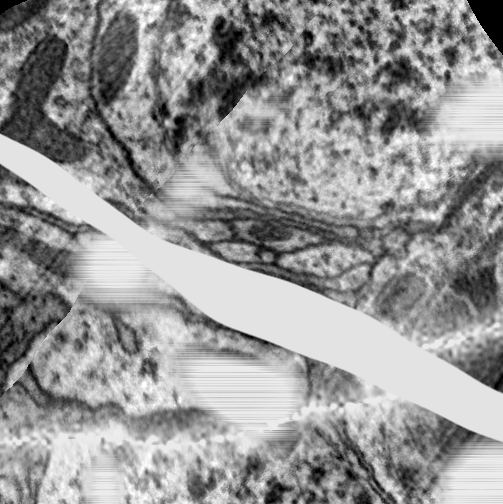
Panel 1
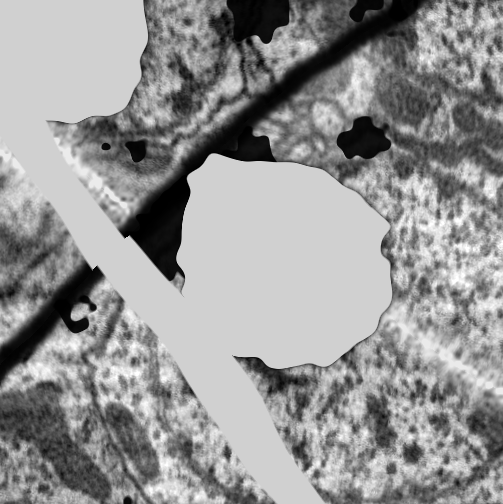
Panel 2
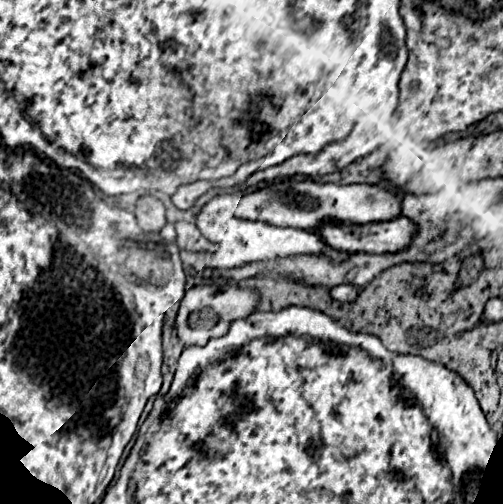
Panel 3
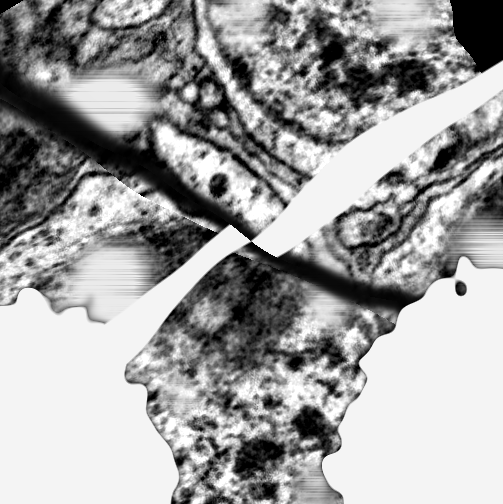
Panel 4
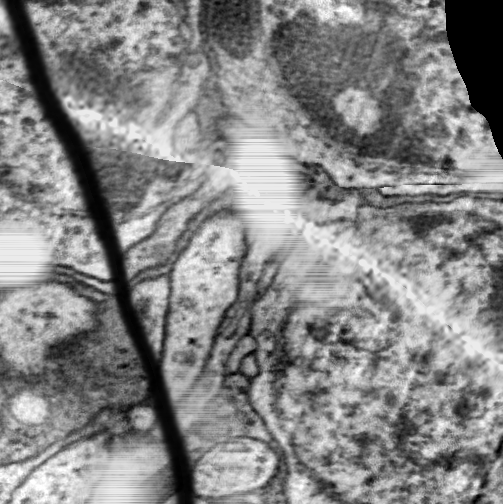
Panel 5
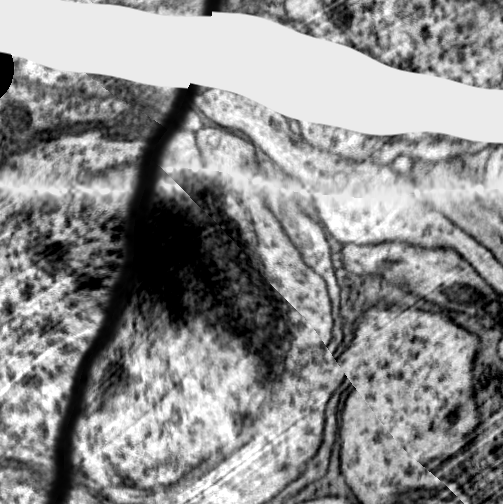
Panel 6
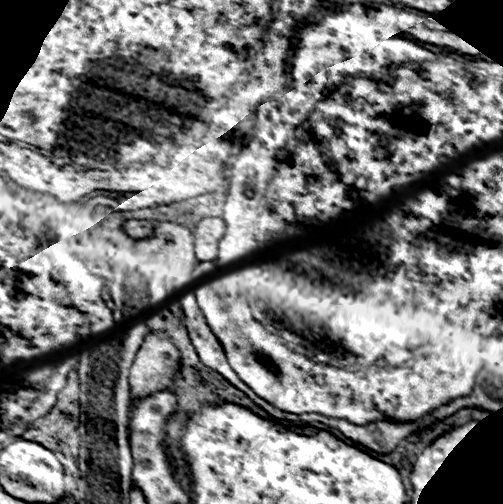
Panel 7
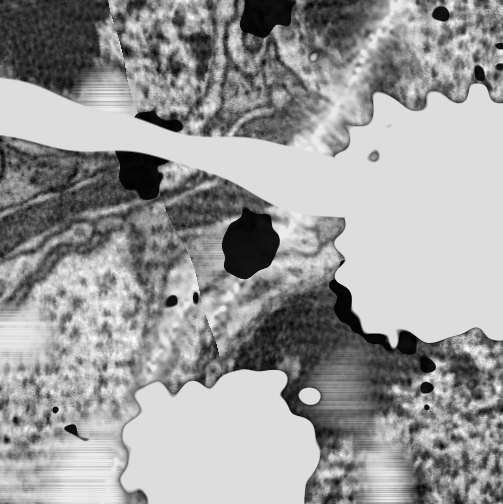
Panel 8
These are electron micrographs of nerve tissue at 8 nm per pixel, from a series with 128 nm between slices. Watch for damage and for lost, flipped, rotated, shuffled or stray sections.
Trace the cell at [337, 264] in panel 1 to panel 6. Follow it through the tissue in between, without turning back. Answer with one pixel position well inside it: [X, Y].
[356, 214]

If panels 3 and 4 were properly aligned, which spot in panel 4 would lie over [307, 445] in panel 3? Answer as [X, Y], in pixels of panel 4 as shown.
[328, 13]

